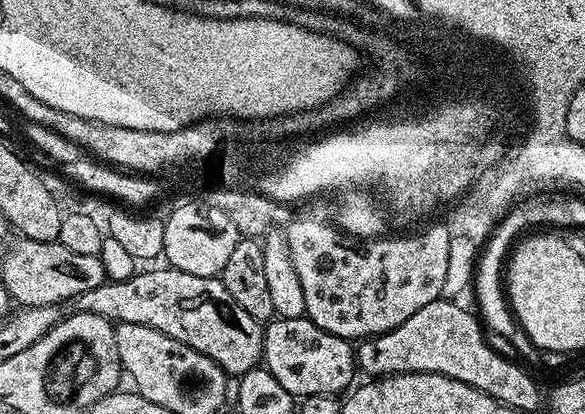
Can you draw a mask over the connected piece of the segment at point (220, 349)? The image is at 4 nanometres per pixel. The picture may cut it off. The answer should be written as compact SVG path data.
M149 267L146 273L137 273L134 277L125 277L122 281L113 281L113 279L106 280L104 285L95 287L91 291L83 291L83 295L74 297L71 305L78 313L90 313L91 315L102 316L103 319L110 322L120 323L126 321L127 323L139 323L140 325L150 325L155 327L155 331L159 331L163 335L171 335L171 339L179 339L179 343L187 343L187 347L195 347L195 351L199 351L218 365L227 375L240 375L258 368L262 364L261 352L263 351L263 339L265 338L265 331L262 322L251 319L251 315L247 315L247 311L243 311L243 307L239 307L239 303L235 303L235 299L231 299L231 295L227 291L227 287L223 287L220 276L204 277L203 275L187 275L187 271L179 271L172 267L164 267L165 269L153 269L157 267Z

